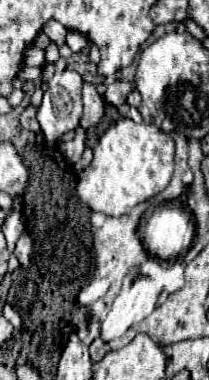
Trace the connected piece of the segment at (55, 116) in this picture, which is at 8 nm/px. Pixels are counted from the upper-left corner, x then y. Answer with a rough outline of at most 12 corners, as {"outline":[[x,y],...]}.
{"outline":[[55,72],[37,110],[49,144],[79,126],[83,78]]}

